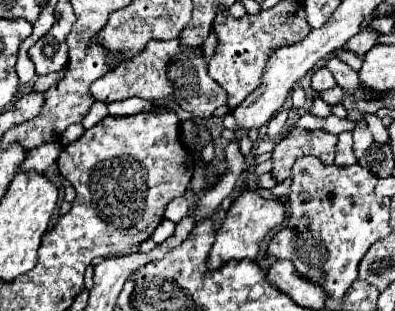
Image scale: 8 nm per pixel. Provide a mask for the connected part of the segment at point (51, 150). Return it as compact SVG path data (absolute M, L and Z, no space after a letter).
M58 142L54 144L42 144L42 148L36 148L36 150L30 150L28 156L24 158L24 162L20 164L20 172L30 172L30 170L36 170L36 172L46 172L46 168L56 162L58 154L60 154L62 146Z

